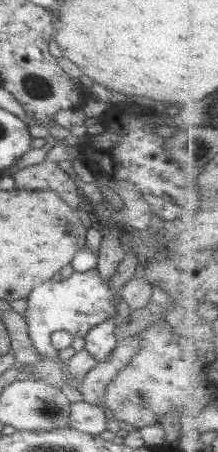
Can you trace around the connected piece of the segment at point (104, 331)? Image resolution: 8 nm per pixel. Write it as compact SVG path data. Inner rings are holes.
M113 316L92 327L85 336L85 349L97 362L106 360L118 345L120 339L114 335L114 328L118 322L119 319L114 319Z

